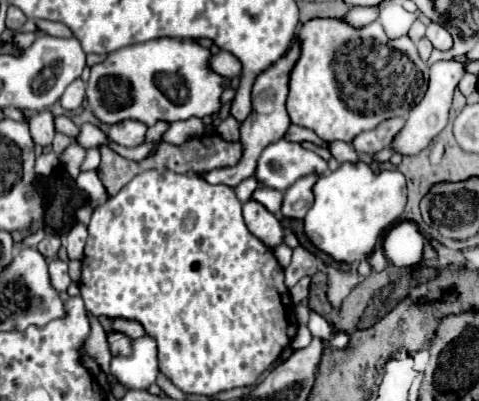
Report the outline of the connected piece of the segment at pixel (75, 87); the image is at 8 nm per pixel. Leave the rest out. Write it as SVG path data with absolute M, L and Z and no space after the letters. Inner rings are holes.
M75 79L75 81L65 89L65 93L61 95L59 103L61 103L63 109L73 111L73 109L81 107L83 99L85 99L85 83L83 83L81 79Z

